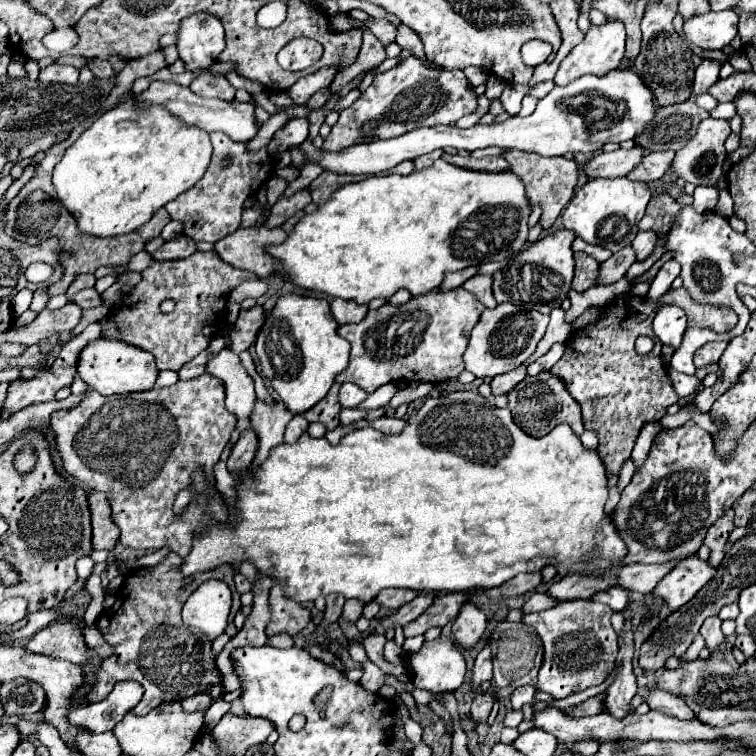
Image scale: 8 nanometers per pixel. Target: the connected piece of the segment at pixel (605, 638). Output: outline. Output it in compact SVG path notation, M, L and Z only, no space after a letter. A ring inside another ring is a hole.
M569 600L549 610L543 610L543 612L525 614L523 622L535 628L545 648L545 662L539 670L539 682L537 682L537 688L541 692L551 694L553 698L567 698L575 692L583 692L607 680L607 676L613 672L613 664L617 658L617 634L611 626L611 612L613 612L611 608L607 608L605 604L593 602L593 600Z

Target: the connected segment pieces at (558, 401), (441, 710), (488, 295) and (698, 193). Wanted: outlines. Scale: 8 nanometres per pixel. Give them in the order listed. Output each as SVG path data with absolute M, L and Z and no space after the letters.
M541 372L539 376L531 376L531 378L521 380L515 386L515 390L509 392L507 398L509 398L509 410L513 414L515 424L523 432L527 432L527 434L531 434L535 438L541 438L541 436L549 434L559 424L569 424L571 430L577 436L581 436L583 430L585 430L583 422L581 422L579 404L575 404L575 400L571 398L571 394L565 388L565 384L557 376L553 376L549 372Z
M432 700L431 702L428 703L429 710L432 711L433 713L441 716L446 724L447 724L447 729L453 733L453 723L450 717L449 712L446 710L446 708L439 703L436 700Z
M477 274L473 278L469 278L463 288L471 294L475 294L479 298L479 302L485 306L485 308L495 308L497 302L493 298L493 292L491 292L491 276L483 276L483 274Z
M697 186L695 188L695 196L693 196L693 208L697 212L707 212L713 210L717 204L719 192L717 188L707 188L707 186Z

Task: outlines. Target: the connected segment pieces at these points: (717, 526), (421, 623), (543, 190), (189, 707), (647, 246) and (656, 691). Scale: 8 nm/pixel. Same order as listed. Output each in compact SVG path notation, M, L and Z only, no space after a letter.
M729 508L707 532L705 538L705 546L711 548L711 558L709 564L713 564L715 568L721 564L723 556L725 556L725 546L727 546L727 538L729 532L733 530L733 508Z
M449 592L439 594L429 610L423 612L415 622L405 626L405 636L419 636L425 634L433 626L445 626L455 620L455 616L461 610L461 604L465 604L471 598L471 592Z
M509 150L505 156L511 164L511 170L525 182L527 188L527 198L531 200L533 206L541 206L543 214L541 214L541 228L549 230L555 222L555 218L561 214L561 210L565 208L565 204L571 200L573 196L573 188L577 184L577 174L579 168L573 160L567 158L545 158L539 154L529 154L529 152L519 152L519 150Z
M195 694L187 700L181 702L185 712L195 712L195 710L207 710L211 706L211 696L209 694Z
M653 230L639 232L637 238L635 238L633 244L631 244L631 246L637 250L637 261L645 260L645 258L653 252L655 244L657 244L657 234L655 234Z
M649 688L647 704L649 704L651 710L657 710L657 712L663 712L663 714L669 714L669 716L675 716L679 720L691 720L691 718L695 718L695 714L683 702L683 698L671 694L671 692L665 692L661 688Z

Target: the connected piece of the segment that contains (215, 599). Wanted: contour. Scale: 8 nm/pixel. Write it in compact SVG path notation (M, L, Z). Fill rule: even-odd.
M210 579L202 583L187 598L183 606L183 622L189 628L199 628L211 640L223 634L231 608L231 590L225 582Z

